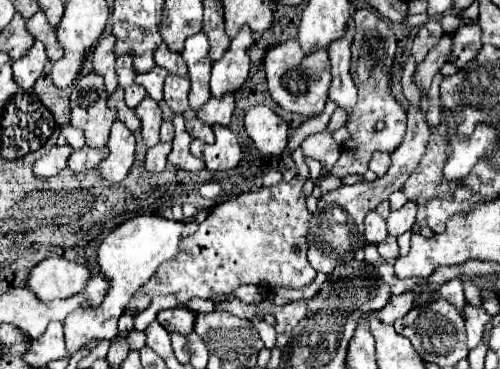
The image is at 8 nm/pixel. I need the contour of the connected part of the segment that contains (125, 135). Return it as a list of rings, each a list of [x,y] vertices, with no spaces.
[[[116,120],[110,132],[108,148],[110,156],[100,162],[98,170],[108,182],[122,182],[134,162],[134,134],[120,122]]]

